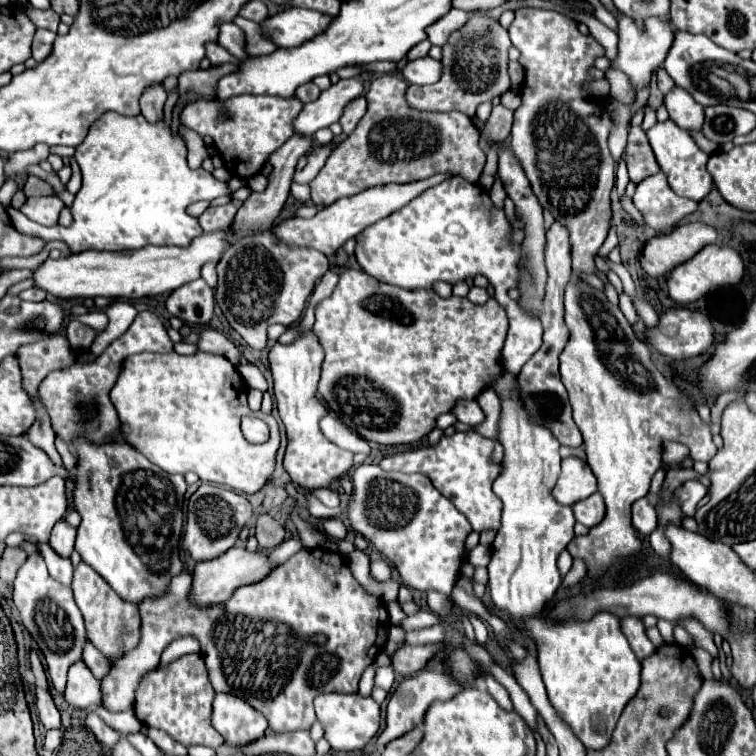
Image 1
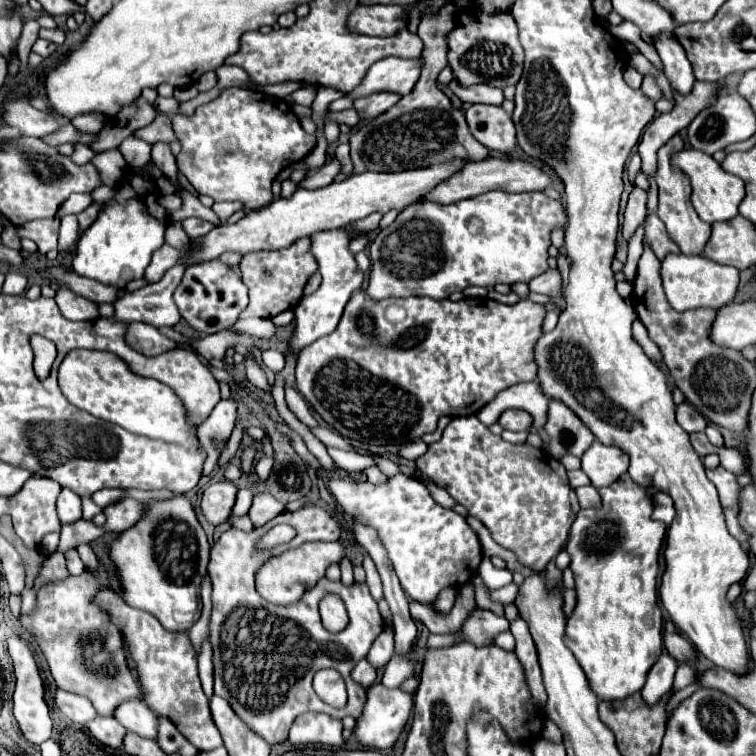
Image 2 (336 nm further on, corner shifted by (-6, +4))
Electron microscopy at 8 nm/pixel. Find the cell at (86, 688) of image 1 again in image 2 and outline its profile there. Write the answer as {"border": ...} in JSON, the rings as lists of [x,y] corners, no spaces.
{"border":[[[140,699],[124,701],[122,705],[118,705],[114,711],[114,719],[128,731],[138,733],[140,737],[156,739],[156,727],[158,727],[156,713],[152,713],[152,709],[148,709],[148,705]]]}

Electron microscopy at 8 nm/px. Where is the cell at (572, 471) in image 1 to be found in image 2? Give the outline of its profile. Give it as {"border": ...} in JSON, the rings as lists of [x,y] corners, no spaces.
{"border":[[[594,441],[592,447],[582,455],[582,471],[590,477],[596,489],[614,483],[628,469],[628,455],[618,447],[602,445]]]}

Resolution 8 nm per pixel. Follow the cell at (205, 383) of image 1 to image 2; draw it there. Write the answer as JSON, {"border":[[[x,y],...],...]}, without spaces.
{"border":[[[90,349],[70,351],[60,363],[58,383],[64,397],[72,405],[88,411],[98,419],[120,425],[130,433],[170,441],[184,449],[190,449],[198,441],[196,429],[192,429],[192,423],[184,413],[184,403],[180,401],[180,397],[176,397],[176,393],[172,393],[168,385],[132,373],[128,363],[116,357],[116,353]]]}

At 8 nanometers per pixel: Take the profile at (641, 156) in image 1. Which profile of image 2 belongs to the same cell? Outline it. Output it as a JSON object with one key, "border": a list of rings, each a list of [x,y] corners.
{"border":[[[634,187],[630,197],[628,197],[628,205],[624,211],[624,225],[622,225],[622,233],[624,239],[628,241],[630,235],[634,233],[634,229],[644,221],[646,217],[646,191],[640,187]]]}

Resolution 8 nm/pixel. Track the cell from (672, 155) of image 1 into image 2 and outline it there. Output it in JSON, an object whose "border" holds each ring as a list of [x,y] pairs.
{"border":[[[690,147],[690,149],[676,151],[672,155],[672,165],[682,169],[688,175],[690,187],[692,187],[690,203],[702,221],[706,221],[706,223],[728,221],[738,215],[738,203],[744,199],[744,181],[740,181],[740,177],[724,171],[722,165],[712,155],[700,153],[698,149]]]}

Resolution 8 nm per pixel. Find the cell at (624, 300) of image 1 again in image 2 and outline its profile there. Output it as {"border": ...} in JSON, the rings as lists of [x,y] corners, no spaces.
{"border":[[[686,401],[676,407],[676,421],[688,433],[692,433],[692,431],[704,431],[706,425],[708,425],[708,421],[704,419],[704,415],[700,411],[692,409],[692,405],[688,405]]]}

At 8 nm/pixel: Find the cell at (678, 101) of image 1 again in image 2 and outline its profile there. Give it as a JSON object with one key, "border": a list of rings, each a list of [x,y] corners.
{"border":[[[662,33],[660,37],[656,37],[654,47],[662,59],[664,75],[668,77],[672,89],[676,93],[690,93],[696,77],[692,73],[692,65],[684,53],[684,47],[670,33]]]}

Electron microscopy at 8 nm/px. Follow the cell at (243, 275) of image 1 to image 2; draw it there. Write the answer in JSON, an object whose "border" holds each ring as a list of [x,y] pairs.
{"border":[[[304,237],[292,243],[288,249],[278,251],[260,251],[260,253],[246,253],[240,261],[242,283],[248,287],[250,303],[240,313],[240,319],[248,317],[274,317],[286,309],[294,309],[302,297],[302,289],[312,273],[318,271],[316,259],[312,257],[308,245],[312,245],[310,237]]]}

